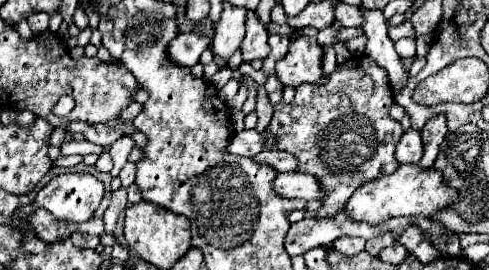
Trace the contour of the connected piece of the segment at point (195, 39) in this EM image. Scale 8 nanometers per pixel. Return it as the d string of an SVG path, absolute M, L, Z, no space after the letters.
M179 33L173 41L167 45L167 59L179 67L193 67L199 63L201 53L211 45L209 37L195 35L195 33Z

